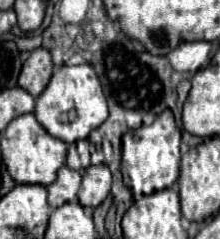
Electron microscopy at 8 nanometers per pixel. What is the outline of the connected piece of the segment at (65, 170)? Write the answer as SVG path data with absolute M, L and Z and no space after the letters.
M63 165L59 169L59 175L57 175L55 183L51 183L51 187L47 187L47 191L49 191L49 207L57 209L63 203L77 201L79 187L81 187L81 173L69 169L67 165Z

